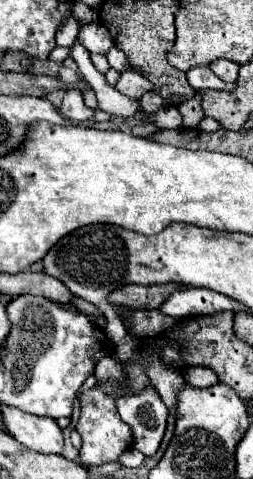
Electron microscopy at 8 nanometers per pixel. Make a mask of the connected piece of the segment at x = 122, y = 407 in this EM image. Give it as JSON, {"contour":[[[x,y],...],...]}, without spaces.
{"contour":[[[153,386],[141,394],[123,394],[117,398],[117,410],[133,430],[133,448],[145,456],[155,456],[165,434],[169,410],[161,404]]]}

